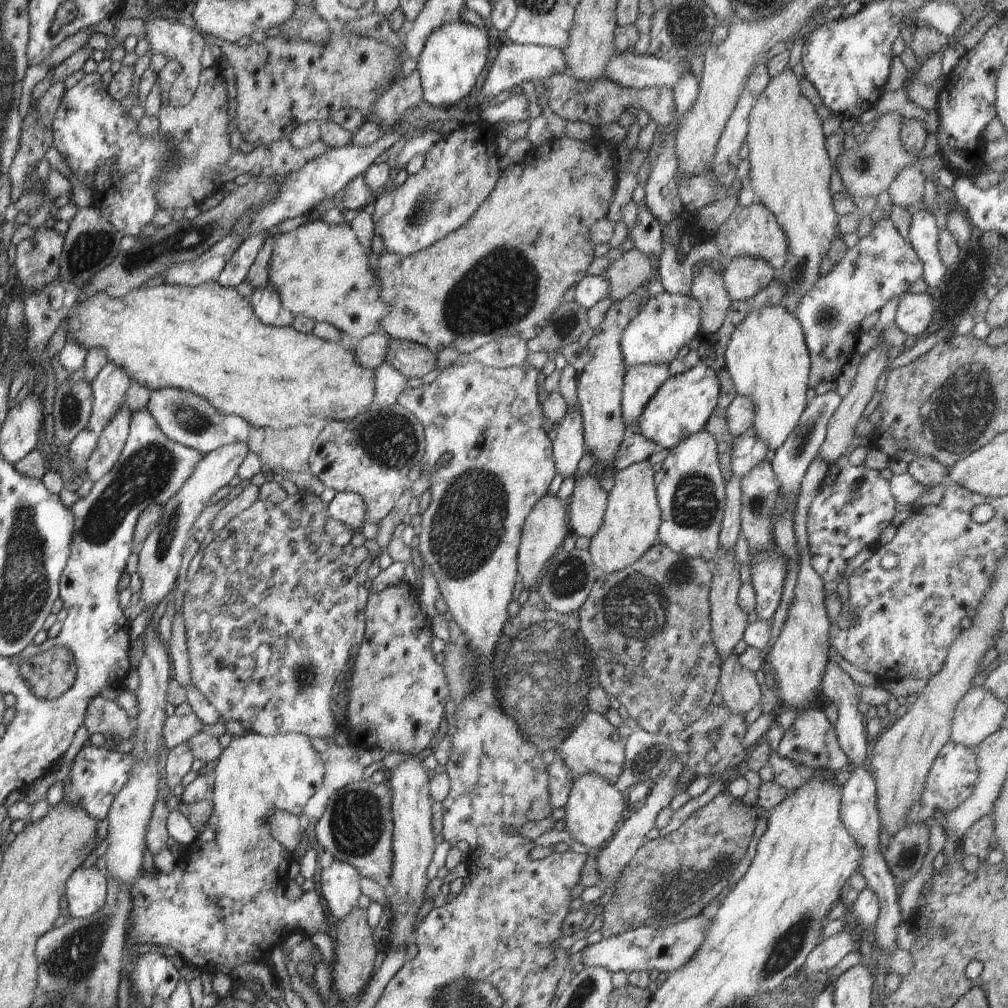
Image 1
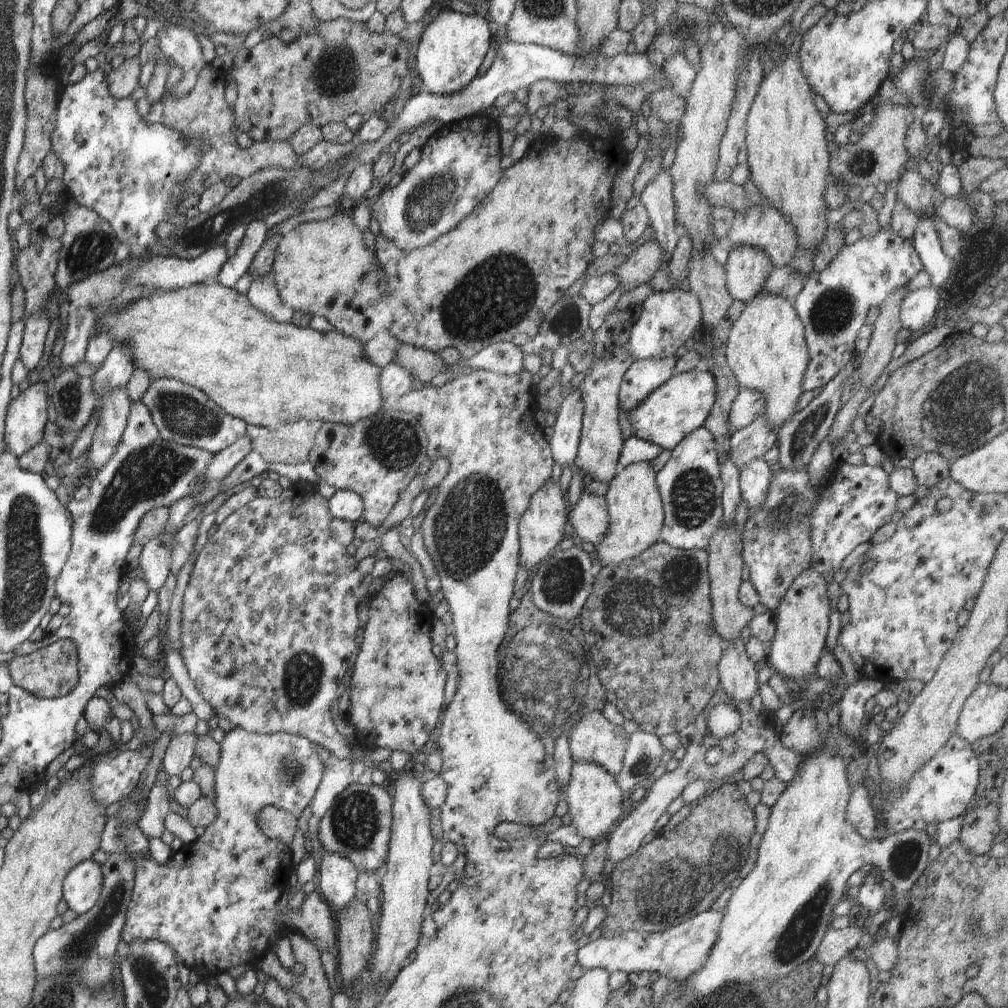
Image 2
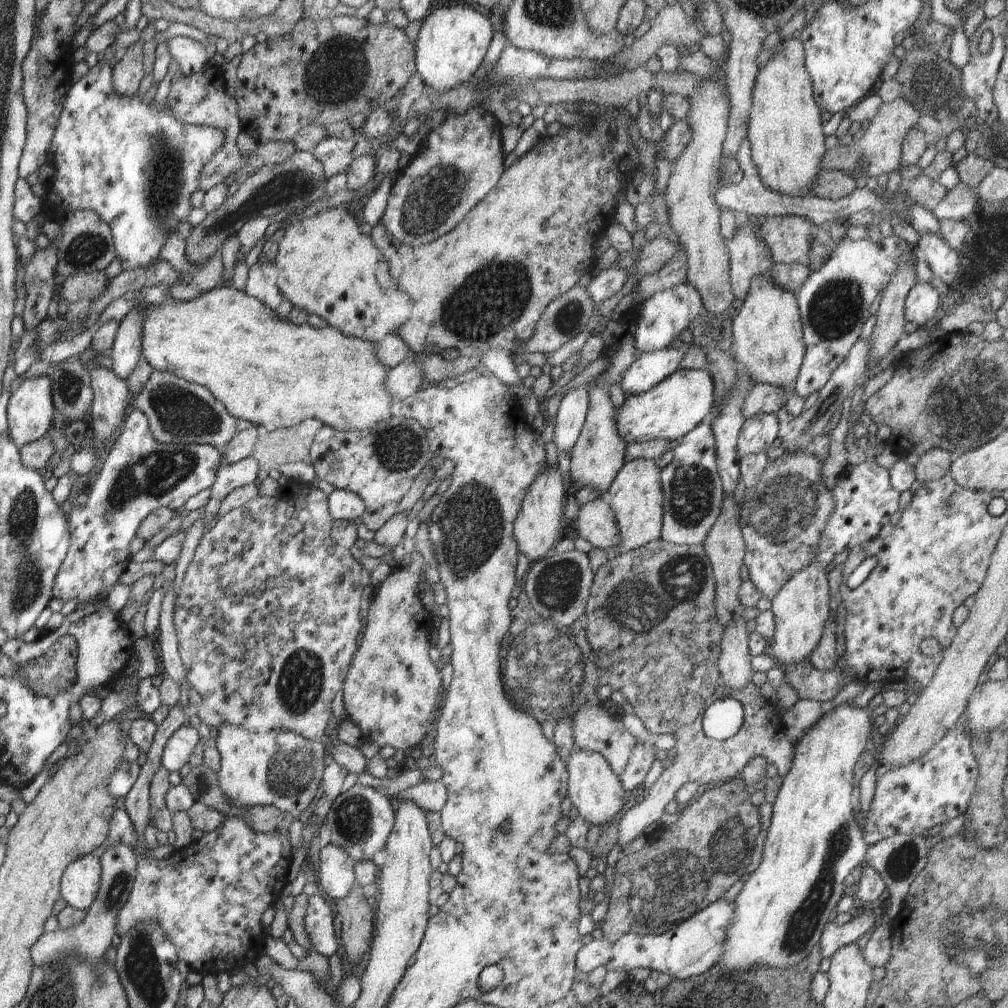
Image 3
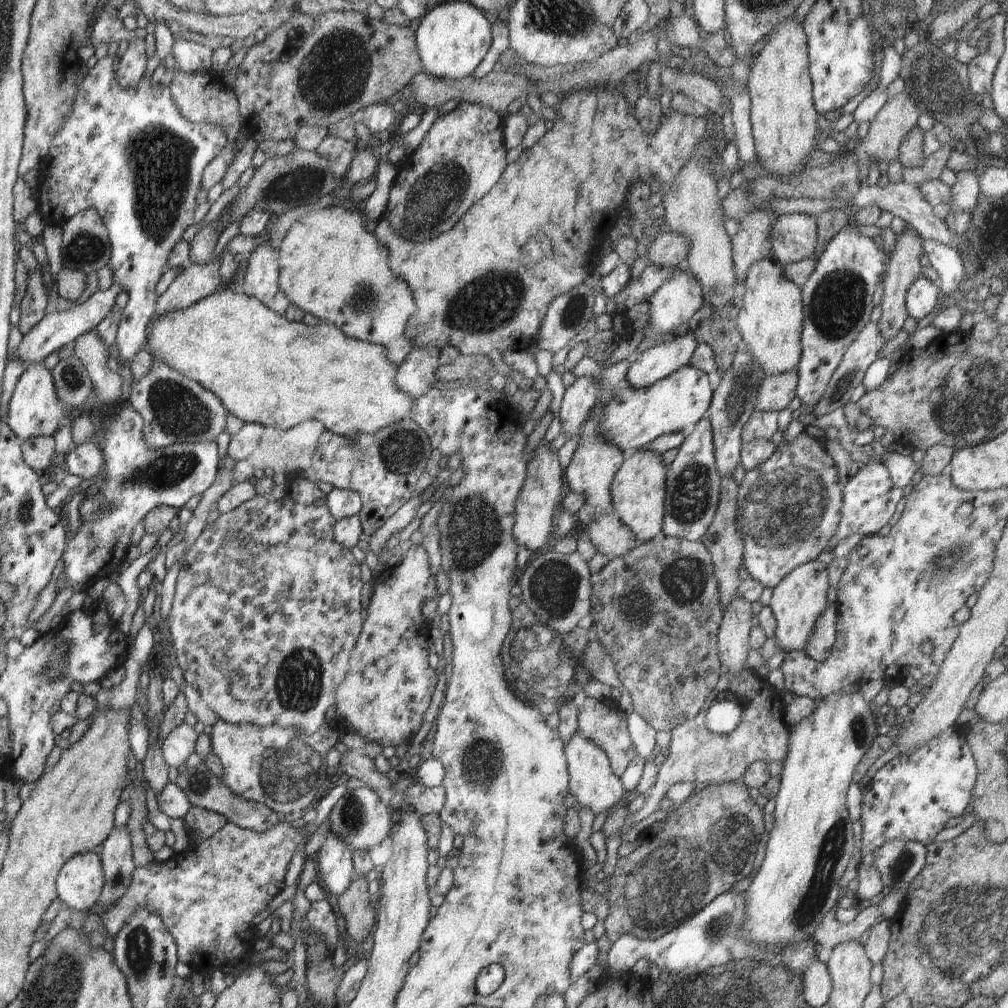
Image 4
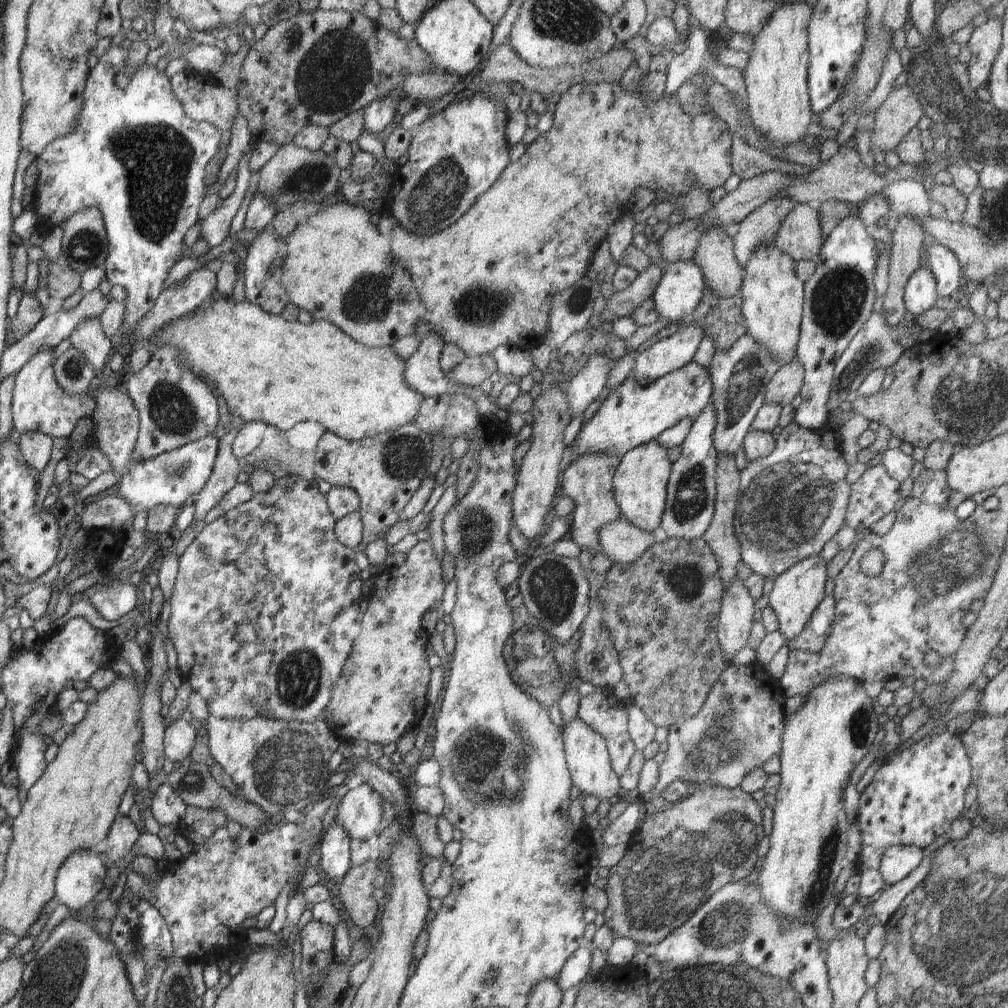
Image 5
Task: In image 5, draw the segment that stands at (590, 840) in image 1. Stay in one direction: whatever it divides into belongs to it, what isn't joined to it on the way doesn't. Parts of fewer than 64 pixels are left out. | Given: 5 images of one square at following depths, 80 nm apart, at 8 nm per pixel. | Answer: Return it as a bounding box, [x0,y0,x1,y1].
[562,718,621,801]

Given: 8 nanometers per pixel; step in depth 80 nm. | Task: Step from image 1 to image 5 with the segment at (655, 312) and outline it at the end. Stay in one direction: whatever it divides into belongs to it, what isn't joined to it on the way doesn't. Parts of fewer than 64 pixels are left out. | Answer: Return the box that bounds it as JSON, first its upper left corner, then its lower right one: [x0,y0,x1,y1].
[650,261,705,324]

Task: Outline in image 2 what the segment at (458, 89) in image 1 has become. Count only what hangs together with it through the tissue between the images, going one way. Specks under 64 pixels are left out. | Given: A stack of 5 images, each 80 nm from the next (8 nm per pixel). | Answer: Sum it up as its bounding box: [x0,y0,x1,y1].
[414,8,492,95]

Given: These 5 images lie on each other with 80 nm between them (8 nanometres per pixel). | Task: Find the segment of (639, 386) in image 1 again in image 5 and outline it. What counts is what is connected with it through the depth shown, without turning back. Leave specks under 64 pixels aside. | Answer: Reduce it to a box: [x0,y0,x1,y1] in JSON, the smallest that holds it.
[631,320,704,386]

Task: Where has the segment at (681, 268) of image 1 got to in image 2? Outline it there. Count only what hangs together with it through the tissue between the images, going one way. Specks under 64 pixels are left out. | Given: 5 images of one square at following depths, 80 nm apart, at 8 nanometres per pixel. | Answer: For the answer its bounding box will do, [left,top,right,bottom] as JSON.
[640,167,681,266]

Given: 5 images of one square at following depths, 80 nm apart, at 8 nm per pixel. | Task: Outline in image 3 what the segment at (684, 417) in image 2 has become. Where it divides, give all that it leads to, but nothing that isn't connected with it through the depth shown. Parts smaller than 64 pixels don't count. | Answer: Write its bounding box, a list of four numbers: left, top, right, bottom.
[615,369,715,446]

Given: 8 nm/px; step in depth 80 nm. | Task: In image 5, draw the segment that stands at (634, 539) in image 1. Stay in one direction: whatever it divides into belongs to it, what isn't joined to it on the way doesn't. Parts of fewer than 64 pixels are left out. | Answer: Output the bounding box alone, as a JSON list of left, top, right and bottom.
[613,439,671,532]

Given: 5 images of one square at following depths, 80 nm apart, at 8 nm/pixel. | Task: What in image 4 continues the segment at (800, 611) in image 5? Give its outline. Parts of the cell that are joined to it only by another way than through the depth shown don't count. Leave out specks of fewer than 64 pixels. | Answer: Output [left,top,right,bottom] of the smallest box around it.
[769,559,829,654]

